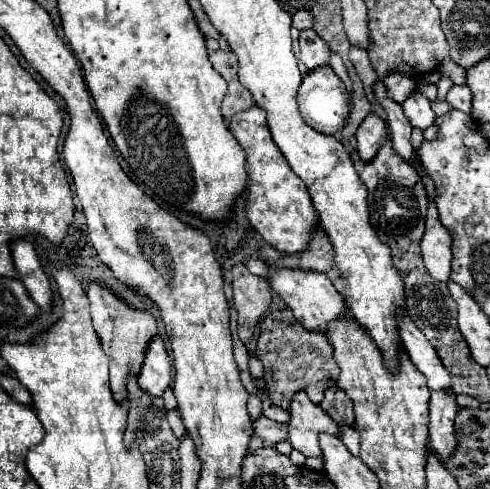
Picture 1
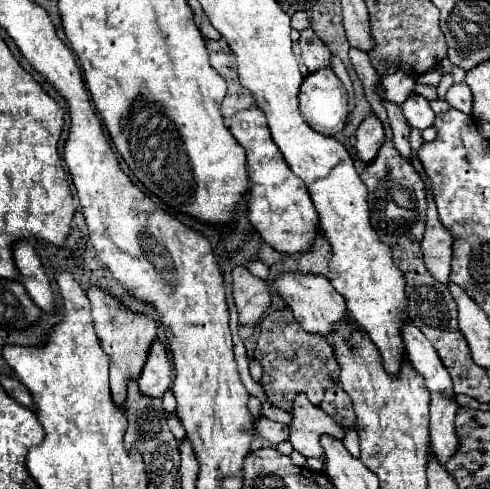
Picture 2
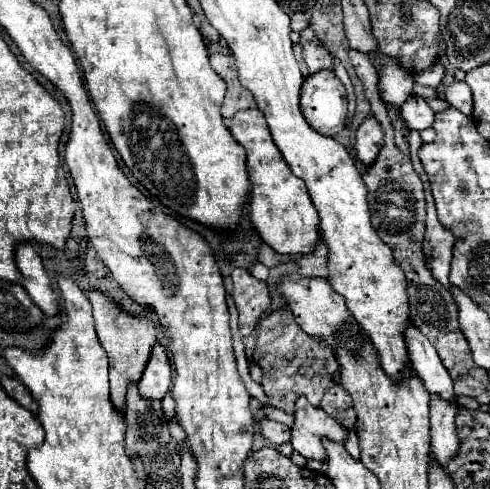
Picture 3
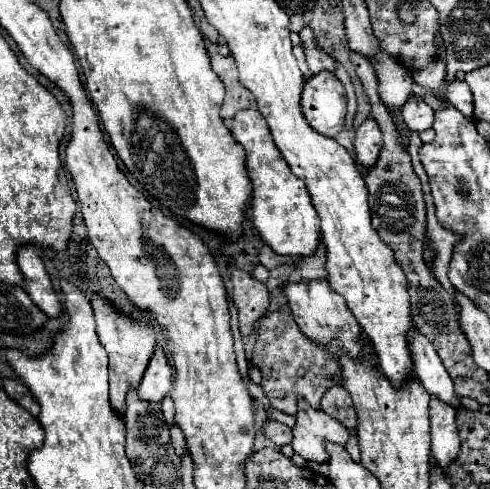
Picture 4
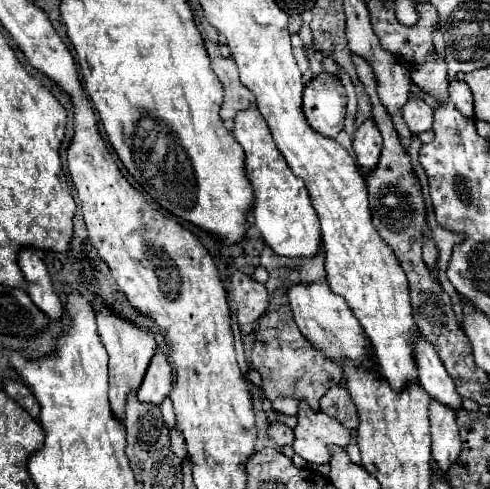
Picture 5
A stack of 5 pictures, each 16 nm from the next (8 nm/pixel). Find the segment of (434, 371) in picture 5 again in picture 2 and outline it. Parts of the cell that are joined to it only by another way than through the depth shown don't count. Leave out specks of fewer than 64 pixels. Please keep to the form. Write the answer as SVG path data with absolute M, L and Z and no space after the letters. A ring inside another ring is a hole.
M406 320L402 336L404 336L406 350L408 350L408 358L414 370L426 380L428 392L440 392L444 398L454 398L452 380L442 360L438 358L438 352L426 340L426 336L410 320Z

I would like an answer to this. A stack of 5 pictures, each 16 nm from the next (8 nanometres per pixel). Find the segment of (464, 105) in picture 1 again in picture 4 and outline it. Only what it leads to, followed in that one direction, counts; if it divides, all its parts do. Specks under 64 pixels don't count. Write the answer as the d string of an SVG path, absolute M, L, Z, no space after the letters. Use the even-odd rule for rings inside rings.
M454 80L448 86L448 100L464 114L464 116L472 116L474 106L472 106L472 92L468 88L468 84L464 80Z

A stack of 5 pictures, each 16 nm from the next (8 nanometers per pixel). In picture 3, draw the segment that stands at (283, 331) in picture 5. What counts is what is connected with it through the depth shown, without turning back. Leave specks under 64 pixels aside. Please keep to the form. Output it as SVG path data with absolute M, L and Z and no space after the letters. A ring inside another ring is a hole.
M288 306L260 318L252 360L262 368L262 388L270 398L270 404L288 414L294 414L298 396L306 396L312 406L318 406L324 392L340 382L340 366L330 348L304 334Z

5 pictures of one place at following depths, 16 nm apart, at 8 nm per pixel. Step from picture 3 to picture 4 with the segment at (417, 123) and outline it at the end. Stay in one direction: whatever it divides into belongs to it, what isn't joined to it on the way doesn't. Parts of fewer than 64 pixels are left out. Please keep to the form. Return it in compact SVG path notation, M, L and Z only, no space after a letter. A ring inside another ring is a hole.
M412 96L402 108L402 118L412 132L424 132L424 130L432 128L434 110L422 98Z

